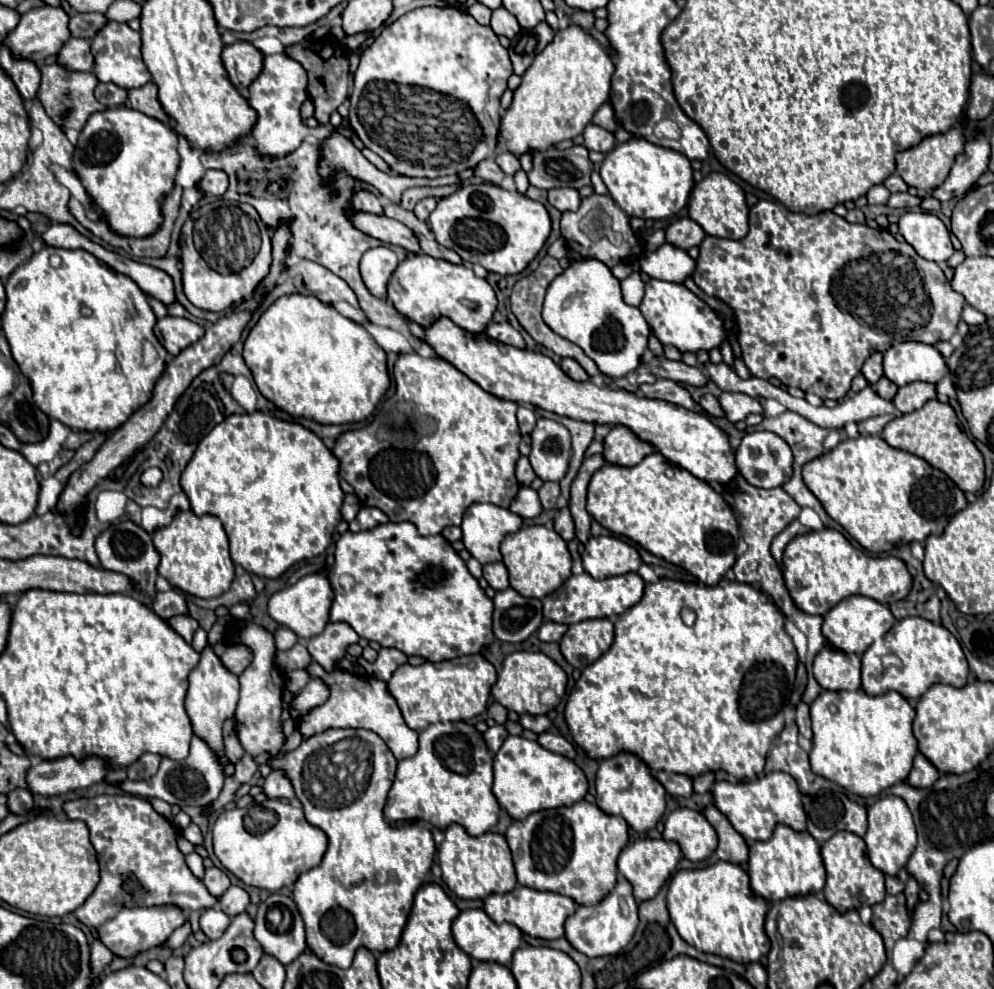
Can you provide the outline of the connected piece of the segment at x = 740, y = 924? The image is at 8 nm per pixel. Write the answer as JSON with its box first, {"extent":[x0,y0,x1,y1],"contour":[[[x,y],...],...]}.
{"extent":[668,862,770,964],"contour":[[[716,862],[700,870],[680,870],[670,880],[668,910],[678,934],[700,952],[730,958],[740,964],[758,962],[770,952],[764,932],[768,904],[750,890],[748,874],[732,862]]]}

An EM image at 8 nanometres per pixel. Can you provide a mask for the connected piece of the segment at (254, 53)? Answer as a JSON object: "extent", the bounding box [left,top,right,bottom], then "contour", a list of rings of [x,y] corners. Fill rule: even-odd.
{"extent":[222,42,262,90],"contour":[[[234,42],[224,46],[222,60],[232,84],[242,90],[248,88],[262,70],[262,54],[250,42]]]}

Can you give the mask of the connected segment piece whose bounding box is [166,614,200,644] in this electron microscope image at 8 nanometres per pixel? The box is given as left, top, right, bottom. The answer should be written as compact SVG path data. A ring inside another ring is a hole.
M186 614L186 616L174 616L174 620L166 620L166 622L168 622L170 628L174 628L188 644L192 642L194 632L200 628L200 624L198 624L190 614Z

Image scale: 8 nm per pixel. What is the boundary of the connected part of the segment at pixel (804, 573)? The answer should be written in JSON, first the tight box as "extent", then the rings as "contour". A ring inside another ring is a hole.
{"extent":[782,528,912,616],"contour":[[[830,528],[808,532],[790,540],[782,556],[782,566],[790,598],[806,614],[824,616],[834,604],[854,594],[868,596],[880,604],[892,604],[906,598],[912,588],[912,576],[900,558],[868,554]]]}

